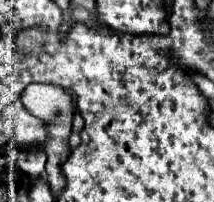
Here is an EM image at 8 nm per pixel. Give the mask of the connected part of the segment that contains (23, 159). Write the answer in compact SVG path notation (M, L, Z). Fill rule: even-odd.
M36 148L36 152L18 152L18 166L32 178L44 174L44 164L46 164L46 154L42 148Z

